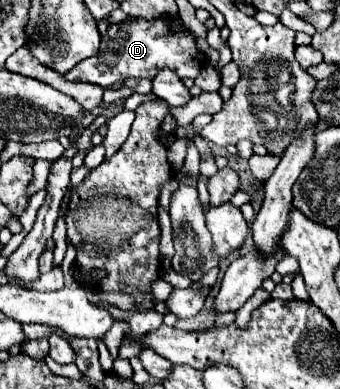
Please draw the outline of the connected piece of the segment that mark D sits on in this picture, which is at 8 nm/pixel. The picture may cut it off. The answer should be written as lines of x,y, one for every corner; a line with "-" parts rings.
128,18
108,28
102,36
102,44
96,56
76,64
66,78
74,82
90,82
102,88
112,86
114,82
122,82
128,78
154,78
162,68
174,70
180,78
196,78
206,64
204,52
196,48
196,36
180,28
180,34
168,34
164,22
144,22
144,18

